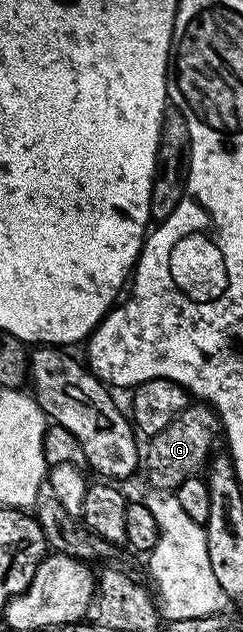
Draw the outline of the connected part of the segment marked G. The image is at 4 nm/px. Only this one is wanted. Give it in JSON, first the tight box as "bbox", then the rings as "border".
{"bbox":[143,402,219,492],"border":[[[190,402],[183,413],[179,413],[179,417],[167,425],[167,429],[159,429],[159,433],[148,440],[149,448],[144,448],[143,451],[143,475],[145,471],[149,478],[148,486],[159,491],[176,492],[183,481],[194,478],[208,464],[217,435],[219,439],[217,412],[207,403]]]}

